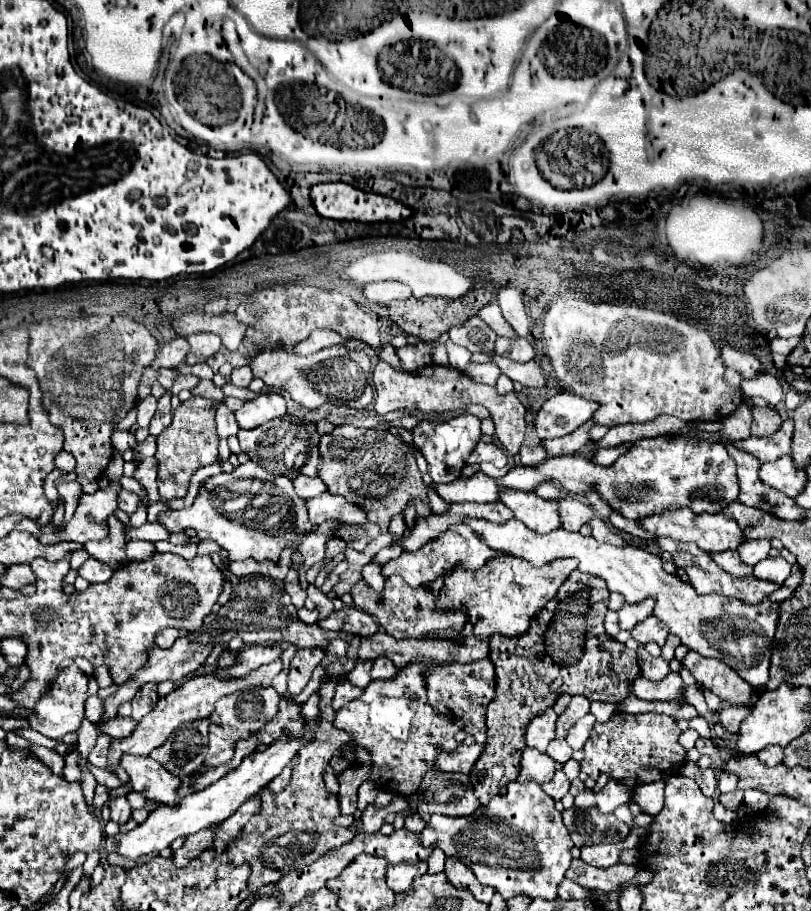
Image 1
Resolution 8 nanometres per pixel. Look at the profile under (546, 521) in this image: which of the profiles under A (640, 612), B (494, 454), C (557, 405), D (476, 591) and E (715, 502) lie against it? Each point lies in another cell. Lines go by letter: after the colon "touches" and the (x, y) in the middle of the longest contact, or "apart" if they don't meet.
A: apart
B: apart
C: apart
D: apart
E: touches (515, 490)

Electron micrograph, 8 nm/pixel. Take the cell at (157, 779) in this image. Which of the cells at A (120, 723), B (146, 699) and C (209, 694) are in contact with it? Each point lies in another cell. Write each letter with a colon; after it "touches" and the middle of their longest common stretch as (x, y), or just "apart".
A: apart
B: apart
C: touches (132, 754)

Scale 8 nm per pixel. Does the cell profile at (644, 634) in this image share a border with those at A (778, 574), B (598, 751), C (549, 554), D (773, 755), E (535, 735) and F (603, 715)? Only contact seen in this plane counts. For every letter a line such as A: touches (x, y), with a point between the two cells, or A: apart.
A: apart
B: apart
C: touches (661, 622)
D: apart
E: apart
F: apart

